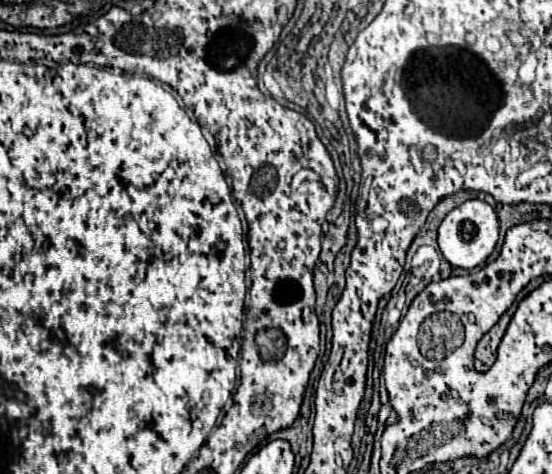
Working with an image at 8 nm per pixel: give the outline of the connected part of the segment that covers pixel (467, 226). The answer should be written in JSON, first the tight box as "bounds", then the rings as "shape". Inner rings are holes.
{"bounds":[438,199,498,269],"shape":[[[470,199],[454,207],[438,227],[438,247],[452,267],[474,269],[476,265],[482,265],[494,251],[496,241],[498,241],[498,217],[494,209],[480,199]]]}

